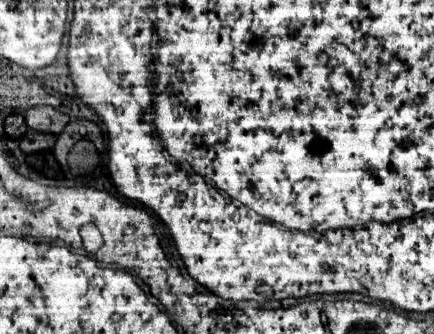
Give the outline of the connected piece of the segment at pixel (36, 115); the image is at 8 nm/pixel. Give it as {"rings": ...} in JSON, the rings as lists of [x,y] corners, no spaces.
{"rings":[[[35,106],[25,112],[27,126],[37,130],[37,132],[49,132],[49,134],[59,134],[65,124],[69,122],[69,116],[57,112],[51,106]]]}

